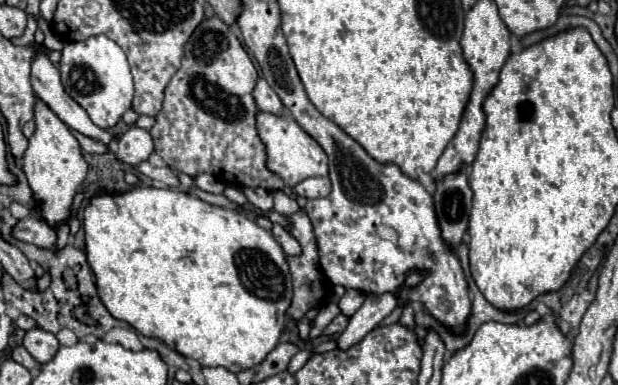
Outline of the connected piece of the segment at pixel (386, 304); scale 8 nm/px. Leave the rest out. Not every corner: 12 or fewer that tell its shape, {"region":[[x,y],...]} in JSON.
{"region":[[391,293],[367,295],[337,341],[349,349],[397,307]]}

